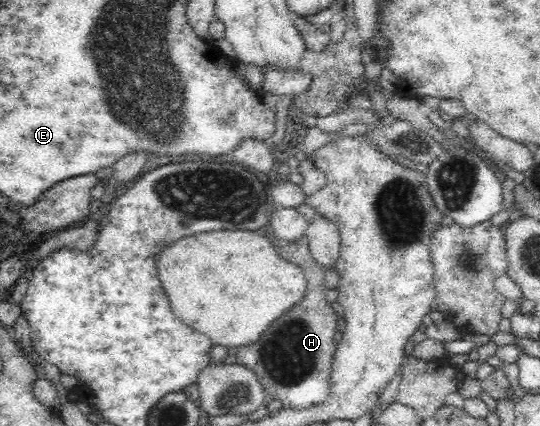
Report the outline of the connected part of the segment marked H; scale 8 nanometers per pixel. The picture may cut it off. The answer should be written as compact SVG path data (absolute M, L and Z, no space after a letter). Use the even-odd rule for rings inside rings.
M306 233L303 234L303 236L291 240L289 243L282 244L281 248L278 250L280 253L280 256L283 256L283 259L294 263L296 266L298 265L299 268L301 268L301 271L304 272L305 278L306 278L306 293L304 294L304 297L296 304L291 306L289 310L283 315L279 317L279 320L276 320L265 330L263 333L263 336L255 342L255 344L252 345L245 345L243 348L239 348L239 350L233 350L232 352L237 352L237 358L236 363L240 364L241 366L247 367L249 370L252 370L256 377L258 378L258 381L261 383L261 386L263 387L263 392L265 393L265 396L270 396L272 400L277 400L282 404L283 409L295 409L295 410L303 410L307 409L309 407L315 406L317 403L323 402L328 397L329 392L329 386L331 384L330 382L330 374L332 371L332 364L334 361L335 356L335 342L333 342L333 336L335 336L335 333L340 330L340 327L338 325L339 320L335 315L335 311L333 311L333 305L327 302L325 299L325 293L327 291L327 288L325 287L325 276L324 276L324 269L312 258L312 254L310 253L309 248L309 241L308 236Z

